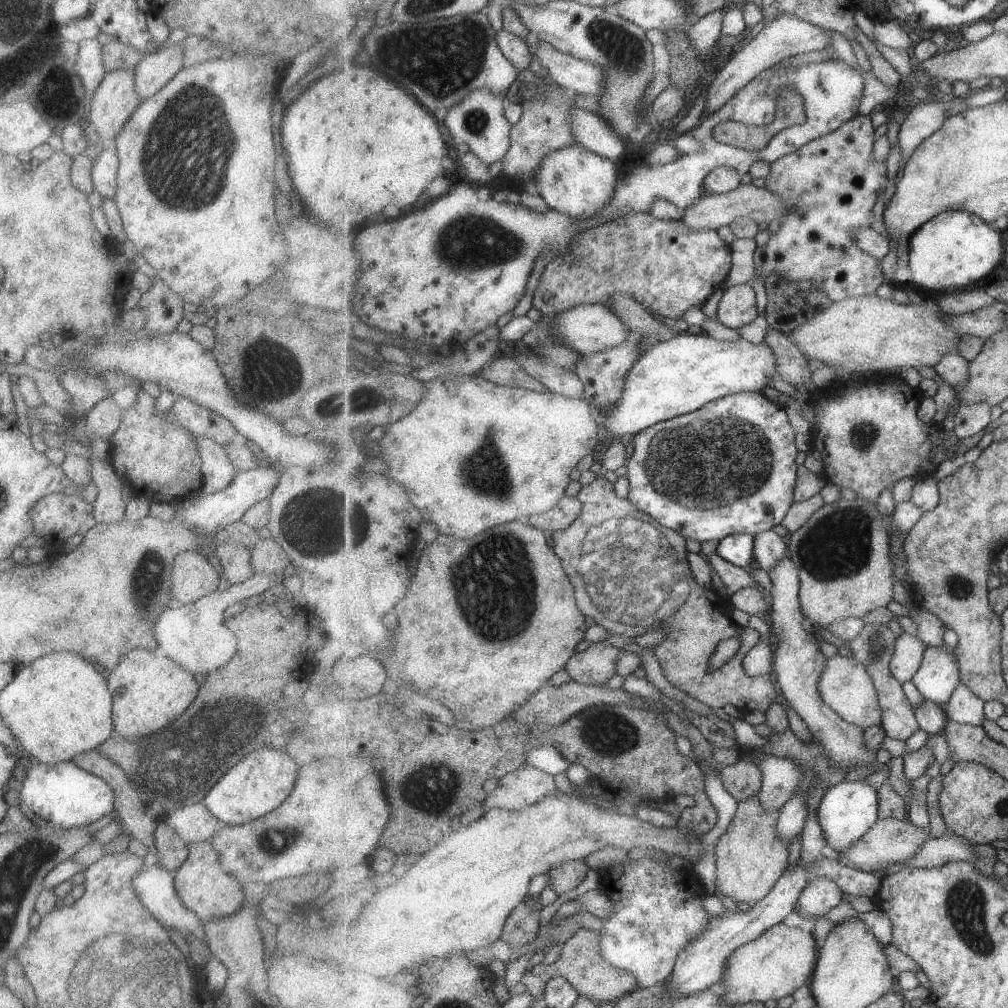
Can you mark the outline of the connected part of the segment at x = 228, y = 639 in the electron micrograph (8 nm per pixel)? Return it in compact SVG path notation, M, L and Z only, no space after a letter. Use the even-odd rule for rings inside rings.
M256 572L241 584L231 585L224 591L215 590L195 602L165 606L151 626L157 648L163 650L167 658L174 660L192 675L207 676L213 670L219 670L237 652L236 638L225 624L223 610L234 602L238 603L249 596L260 594L263 590L271 588L272 584L273 574Z

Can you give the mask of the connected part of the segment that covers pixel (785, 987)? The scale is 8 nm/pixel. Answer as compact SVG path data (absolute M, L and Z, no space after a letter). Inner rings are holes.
M783 923L772 926L759 938L740 946L729 958L727 970L723 974L725 1006L741 1006L747 1002L769 1002L781 1000L792 994L804 984L811 983L818 957L820 956L819 940L807 926L790 927Z

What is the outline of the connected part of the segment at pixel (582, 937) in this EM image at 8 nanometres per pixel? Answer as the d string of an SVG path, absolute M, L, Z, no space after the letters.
M581 929L575 932L575 936L571 936L563 945L561 950L561 958L558 958L550 968L550 976L563 976L567 978L582 996L591 998L593 1002L603 1002L613 1004L620 1000L624 995L628 995L638 990L637 978L621 968L611 966L609 962L605 962L603 954L601 954L601 938L599 932L595 930Z

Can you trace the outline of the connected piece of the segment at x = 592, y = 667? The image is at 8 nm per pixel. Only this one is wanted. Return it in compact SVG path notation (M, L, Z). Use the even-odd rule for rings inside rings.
M609 641L593 643L584 651L575 653L567 664L566 672L571 674L573 681L586 685L605 685L617 673L621 655L621 649Z

